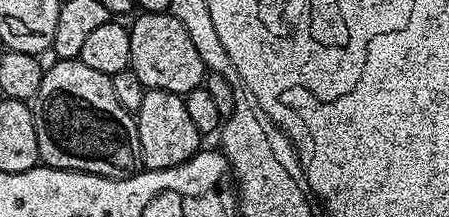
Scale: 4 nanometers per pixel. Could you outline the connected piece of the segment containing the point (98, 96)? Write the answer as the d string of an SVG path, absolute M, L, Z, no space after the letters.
M79 58L57 60L44 69L32 110L42 165L116 180L142 171L134 113L119 106L109 77L99 74L99 70L91 70L91 66L83 66Z

